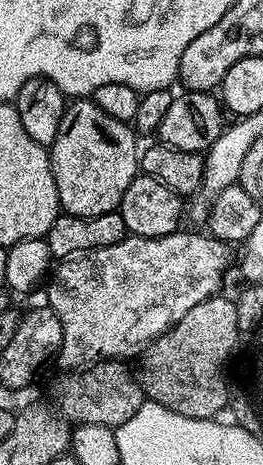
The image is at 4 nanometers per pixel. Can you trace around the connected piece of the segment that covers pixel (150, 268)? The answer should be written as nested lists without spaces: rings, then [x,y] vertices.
[[[177,230],[158,238],[129,234],[114,246],[81,252],[61,259],[55,265],[46,284],[47,307],[52,309],[58,322],[62,322],[62,342],[60,351],[54,357],[55,363],[60,363],[64,370],[84,370],[89,366],[99,365],[96,364],[99,360],[112,360],[115,356],[135,357],[139,344],[151,344],[167,328],[172,328],[186,313],[194,310],[198,302],[221,291],[220,283],[223,282],[224,271],[228,268],[229,245],[203,231],[184,231]]]

